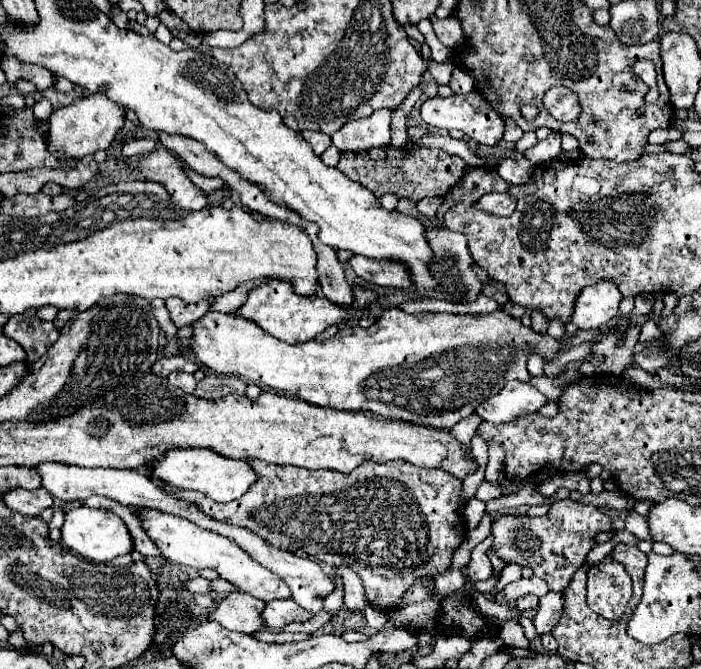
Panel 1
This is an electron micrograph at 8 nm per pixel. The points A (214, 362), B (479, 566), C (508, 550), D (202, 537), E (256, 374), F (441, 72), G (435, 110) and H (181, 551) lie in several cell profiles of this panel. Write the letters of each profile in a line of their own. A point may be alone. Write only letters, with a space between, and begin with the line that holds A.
A E
B
C
D H
F
G

